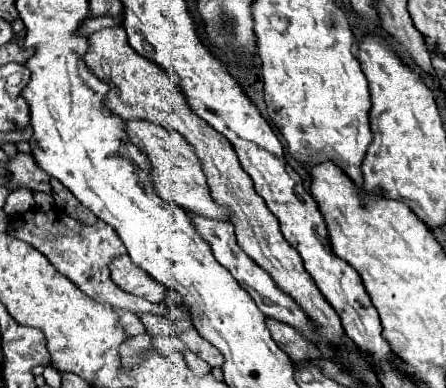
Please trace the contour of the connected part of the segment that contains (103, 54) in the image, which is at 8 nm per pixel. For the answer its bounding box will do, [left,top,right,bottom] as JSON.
[85,26,347,342]

